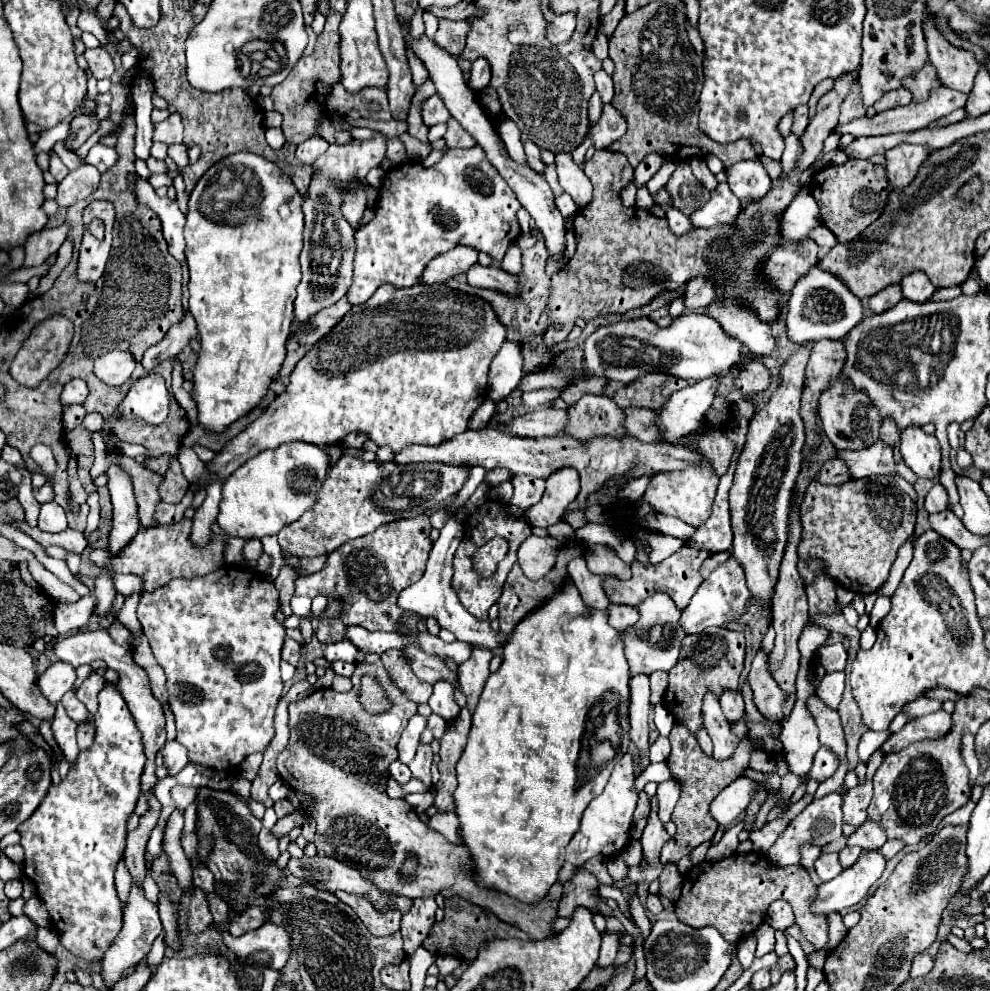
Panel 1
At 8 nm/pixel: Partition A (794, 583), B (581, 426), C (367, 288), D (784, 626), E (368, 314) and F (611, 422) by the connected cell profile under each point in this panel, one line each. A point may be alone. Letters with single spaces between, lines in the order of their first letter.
A D
B F
C
E

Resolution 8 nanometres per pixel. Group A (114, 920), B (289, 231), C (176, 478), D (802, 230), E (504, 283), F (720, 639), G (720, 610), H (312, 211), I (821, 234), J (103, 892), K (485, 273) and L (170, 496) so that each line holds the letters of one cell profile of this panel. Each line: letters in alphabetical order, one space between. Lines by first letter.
A J
B
C L
D
E K
F
G
H
I

